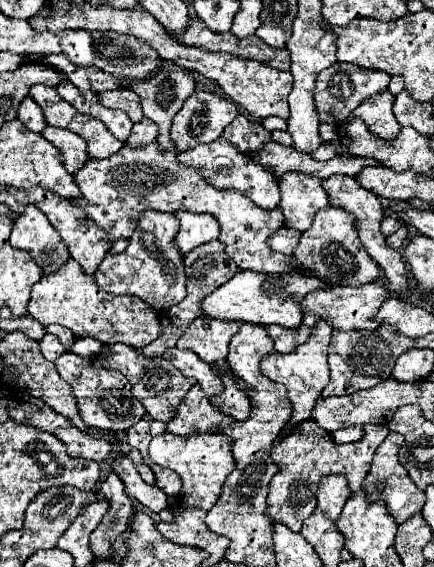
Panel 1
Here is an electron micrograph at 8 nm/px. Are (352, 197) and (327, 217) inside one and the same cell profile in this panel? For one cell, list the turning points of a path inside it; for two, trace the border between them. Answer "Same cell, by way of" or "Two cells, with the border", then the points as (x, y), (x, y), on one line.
Two cells, with the border (330, 205), (346, 210), (349, 214), (353, 215), (359, 240), (369, 253), (369, 256), (380, 266), (381, 274)

